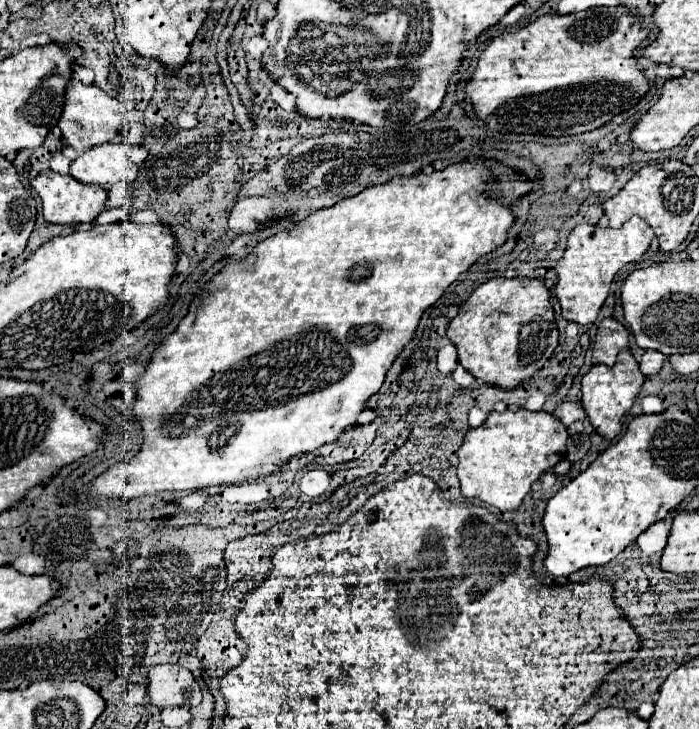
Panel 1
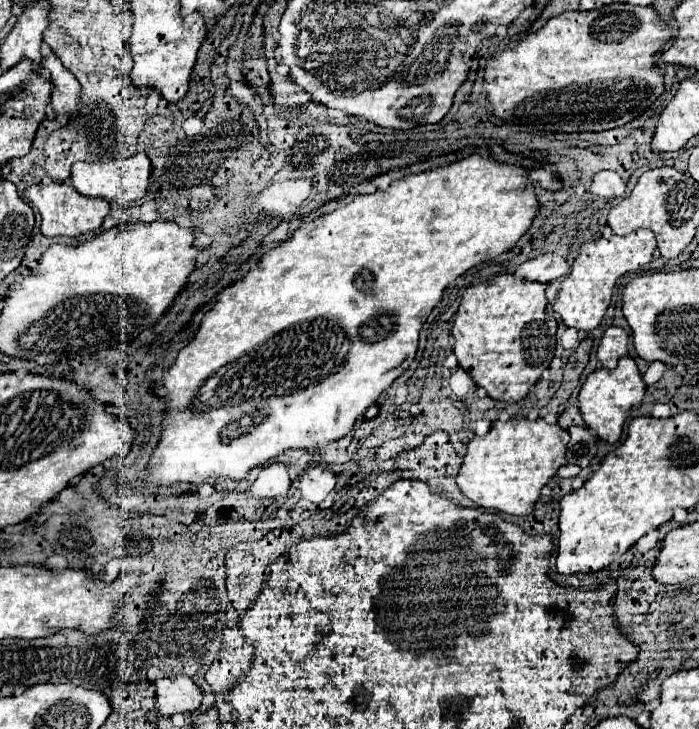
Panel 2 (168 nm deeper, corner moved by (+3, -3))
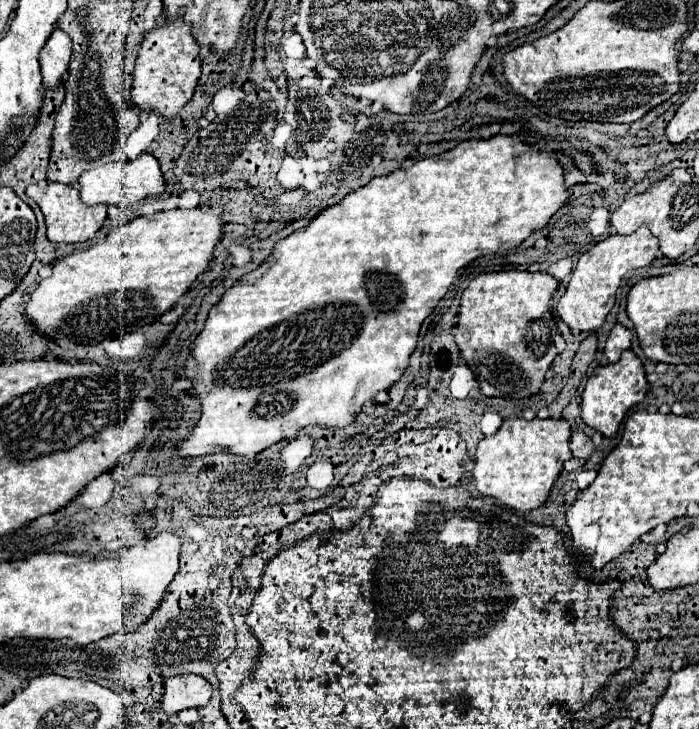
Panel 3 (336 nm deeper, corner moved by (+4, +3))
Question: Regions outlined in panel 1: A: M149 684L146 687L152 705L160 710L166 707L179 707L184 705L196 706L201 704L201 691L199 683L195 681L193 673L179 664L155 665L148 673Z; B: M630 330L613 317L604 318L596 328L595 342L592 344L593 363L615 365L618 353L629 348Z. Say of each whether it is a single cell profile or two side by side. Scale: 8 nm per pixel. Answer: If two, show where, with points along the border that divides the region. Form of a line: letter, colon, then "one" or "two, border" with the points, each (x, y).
A: one
B: one

